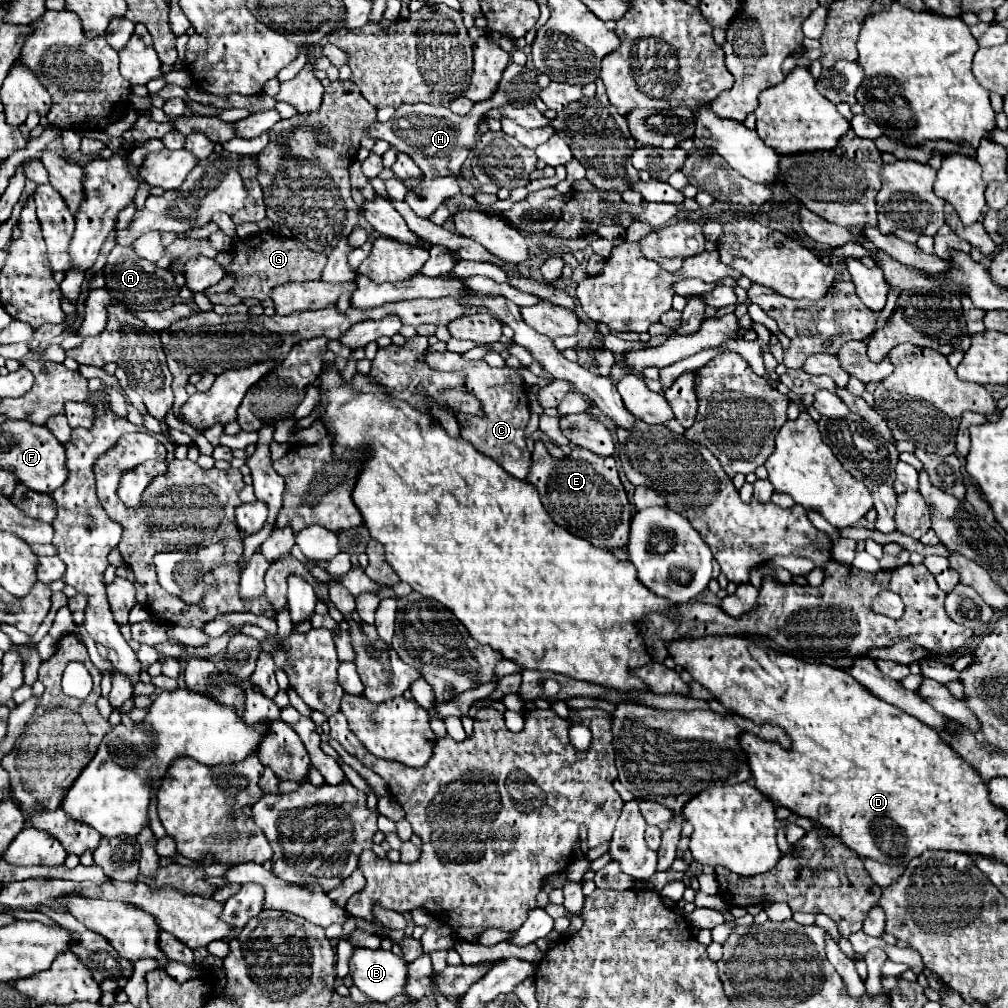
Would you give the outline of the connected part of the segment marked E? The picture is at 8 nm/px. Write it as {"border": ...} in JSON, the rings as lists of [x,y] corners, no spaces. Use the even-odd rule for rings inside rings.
{"border":[[[536,442],[530,474],[526,480],[536,486],[540,500],[552,520],[570,534],[584,538],[602,550],[626,546],[632,506],[618,478],[616,460],[612,456],[598,456],[590,450],[574,448],[570,456],[558,460],[546,452],[542,442]]]}

